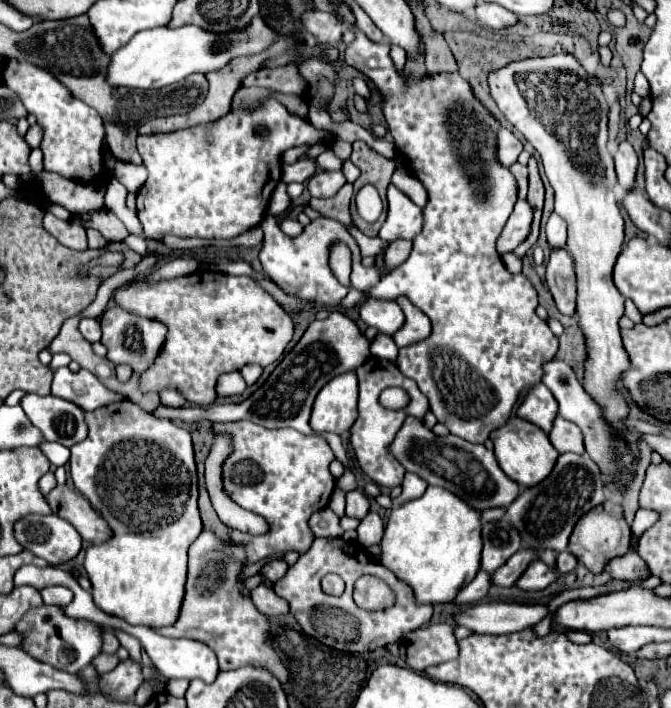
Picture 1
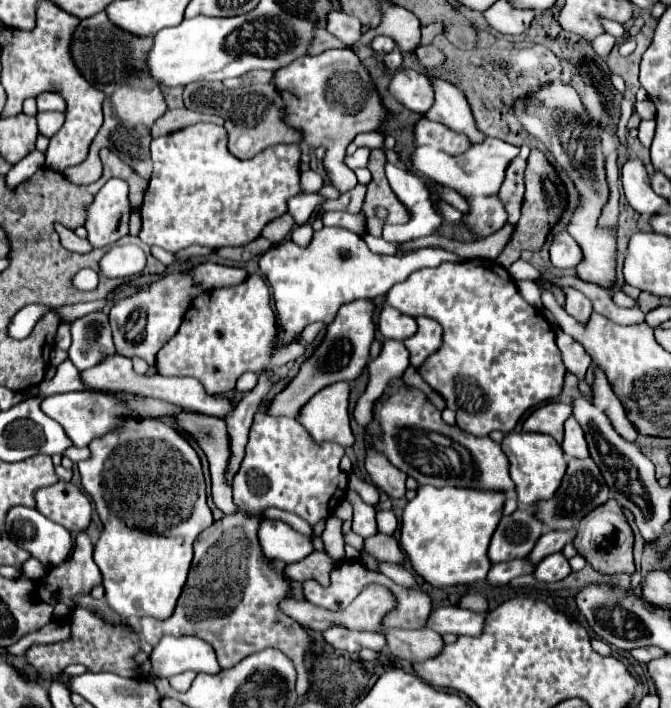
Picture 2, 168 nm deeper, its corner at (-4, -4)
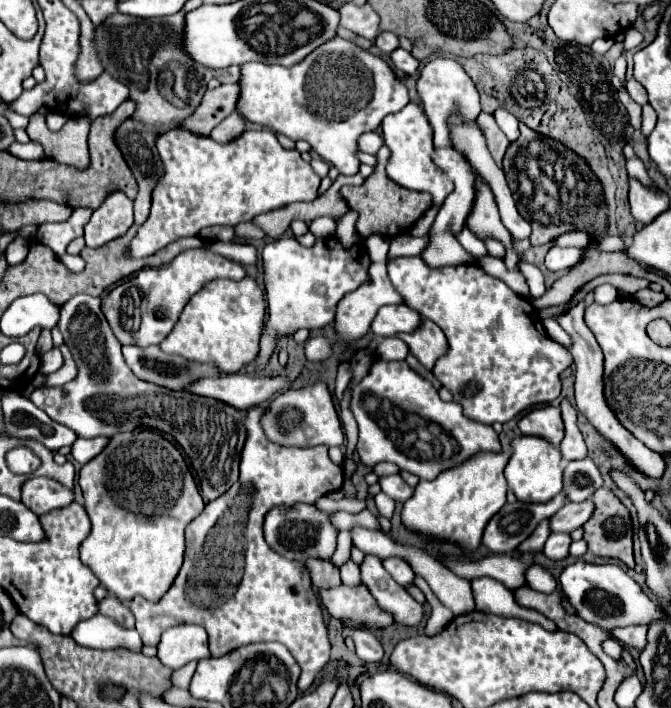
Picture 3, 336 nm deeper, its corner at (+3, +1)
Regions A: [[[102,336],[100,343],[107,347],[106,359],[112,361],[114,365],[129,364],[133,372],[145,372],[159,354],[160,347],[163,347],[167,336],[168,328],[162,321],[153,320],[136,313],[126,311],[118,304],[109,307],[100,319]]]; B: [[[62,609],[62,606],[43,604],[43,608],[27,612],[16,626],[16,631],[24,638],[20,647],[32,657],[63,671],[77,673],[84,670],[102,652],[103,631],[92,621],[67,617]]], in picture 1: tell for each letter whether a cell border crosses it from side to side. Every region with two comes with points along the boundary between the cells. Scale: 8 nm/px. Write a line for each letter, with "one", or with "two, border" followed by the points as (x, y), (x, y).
A: one
B: one

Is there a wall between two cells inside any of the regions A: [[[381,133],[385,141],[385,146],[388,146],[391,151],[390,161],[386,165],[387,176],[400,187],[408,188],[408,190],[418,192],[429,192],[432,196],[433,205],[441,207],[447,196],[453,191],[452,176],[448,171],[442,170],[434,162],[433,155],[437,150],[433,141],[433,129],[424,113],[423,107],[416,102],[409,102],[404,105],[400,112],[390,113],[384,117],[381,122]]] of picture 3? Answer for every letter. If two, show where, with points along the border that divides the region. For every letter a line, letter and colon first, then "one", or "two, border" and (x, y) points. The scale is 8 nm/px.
A: one

